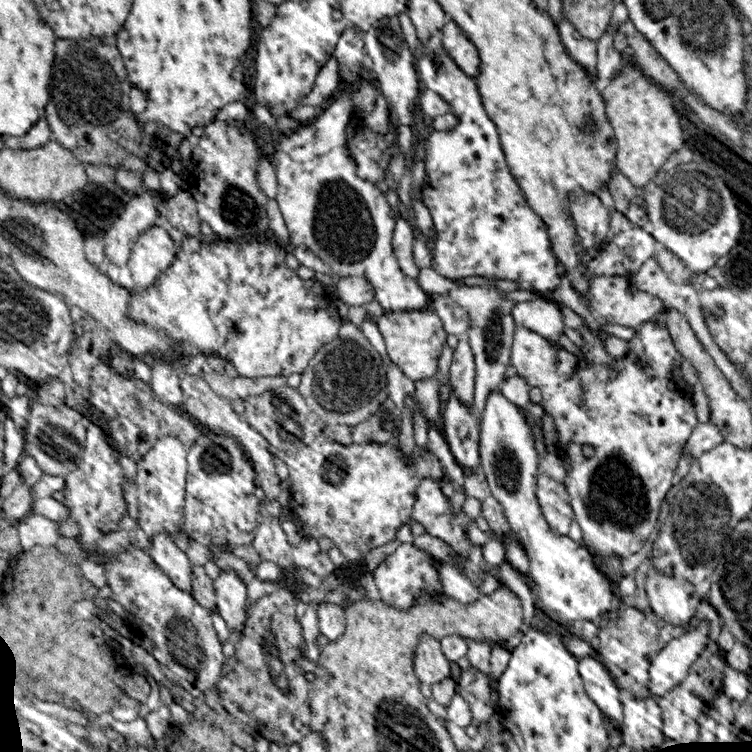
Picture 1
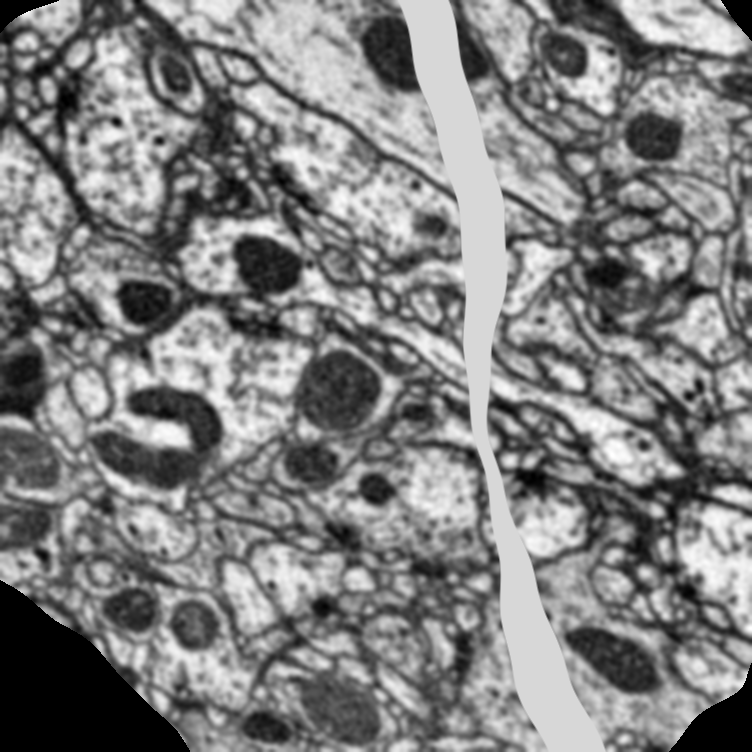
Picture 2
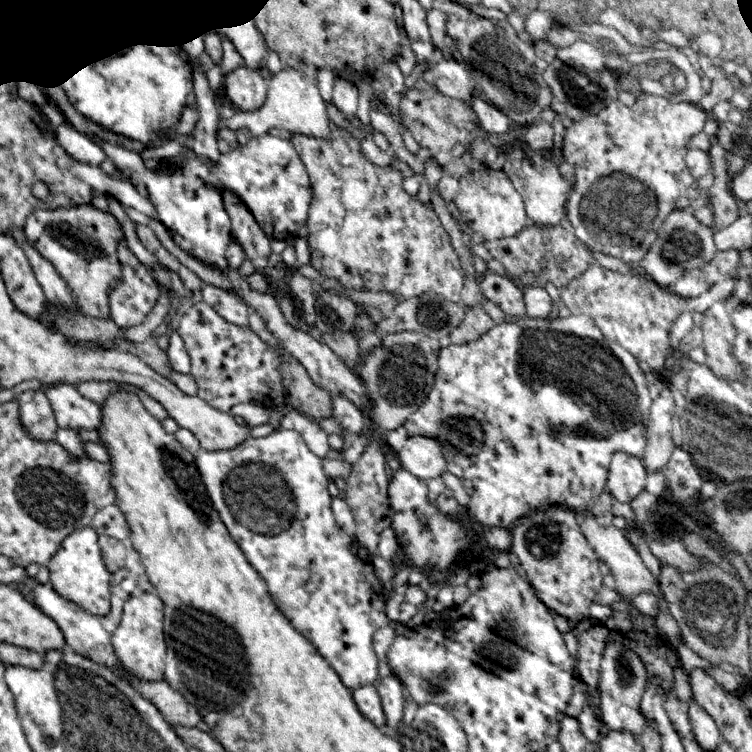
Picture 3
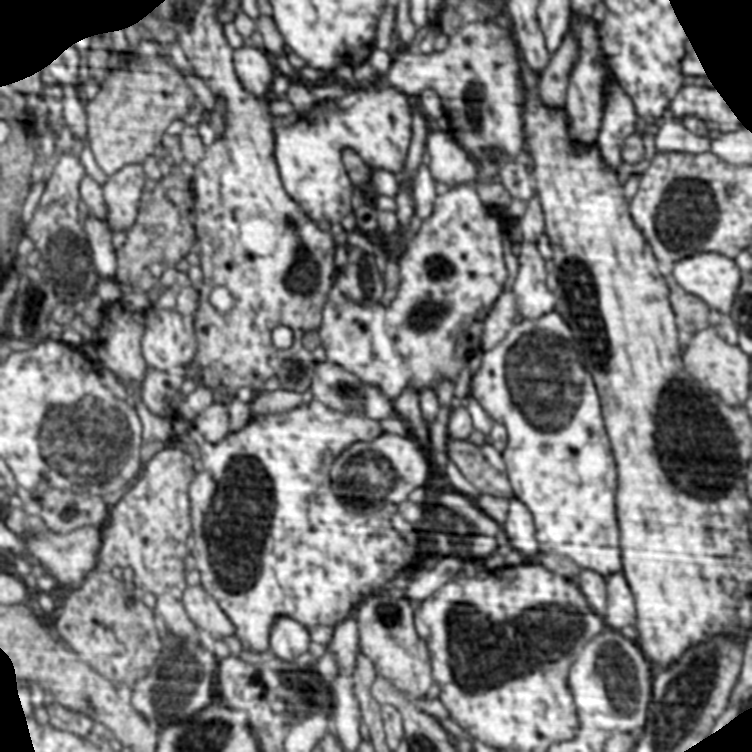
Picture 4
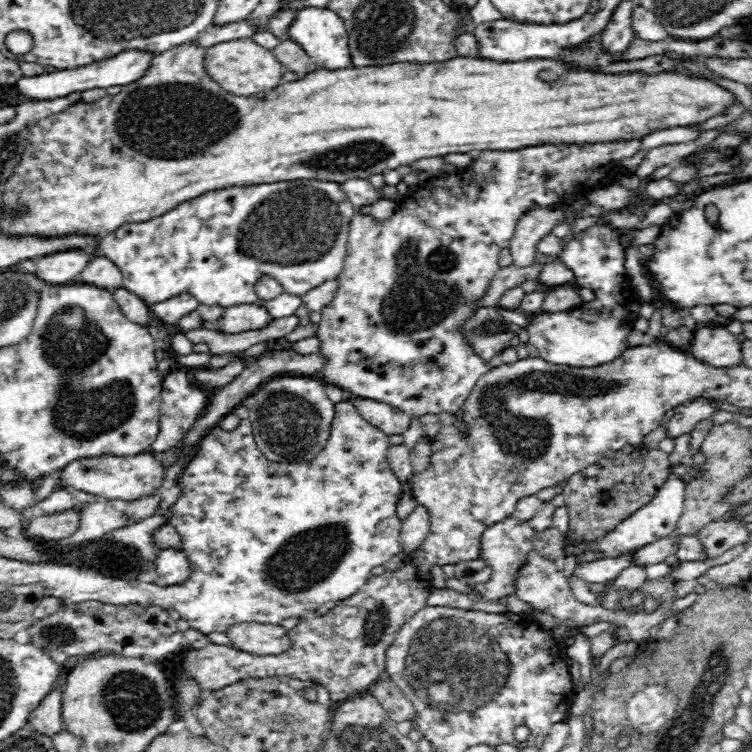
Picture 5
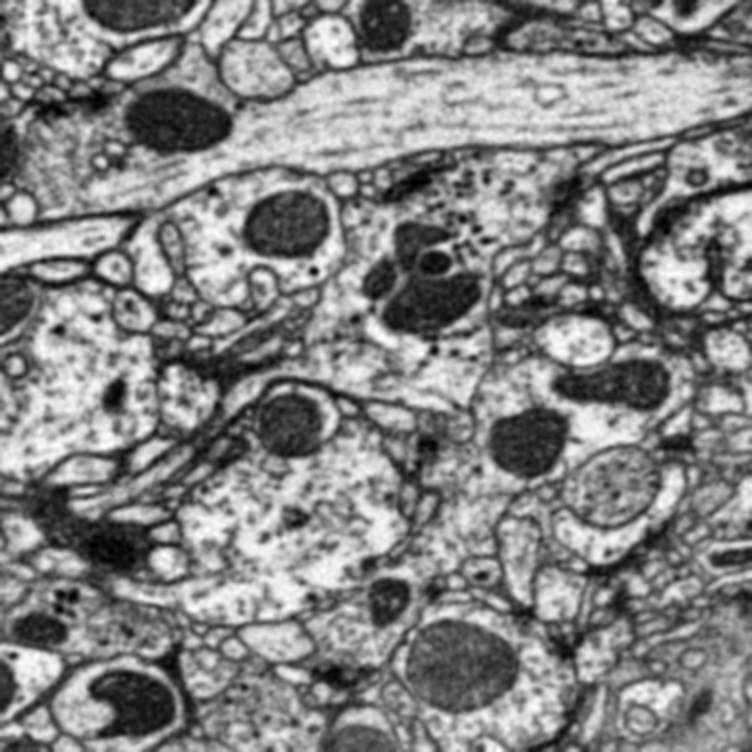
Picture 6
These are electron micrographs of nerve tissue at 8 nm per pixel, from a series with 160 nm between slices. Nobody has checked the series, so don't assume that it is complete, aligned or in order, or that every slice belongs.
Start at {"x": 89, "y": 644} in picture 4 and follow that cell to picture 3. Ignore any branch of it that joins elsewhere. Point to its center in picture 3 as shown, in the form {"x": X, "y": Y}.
{"x": 720, "y": 333}

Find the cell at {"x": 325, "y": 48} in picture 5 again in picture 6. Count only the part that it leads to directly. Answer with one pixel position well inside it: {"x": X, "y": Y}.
{"x": 330, "y": 38}

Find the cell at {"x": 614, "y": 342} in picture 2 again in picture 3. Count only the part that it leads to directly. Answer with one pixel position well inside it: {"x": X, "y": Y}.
{"x": 132, "y": 295}

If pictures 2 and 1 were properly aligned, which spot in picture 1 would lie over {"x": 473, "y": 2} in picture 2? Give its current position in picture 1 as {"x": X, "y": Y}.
{"x": 641, "y": 108}

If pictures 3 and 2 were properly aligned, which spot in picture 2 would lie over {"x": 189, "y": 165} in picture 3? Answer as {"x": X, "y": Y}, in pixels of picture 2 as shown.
{"x": 650, "y": 498}

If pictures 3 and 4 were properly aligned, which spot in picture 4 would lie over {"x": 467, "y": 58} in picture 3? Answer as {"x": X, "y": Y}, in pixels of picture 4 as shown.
{"x": 80, "y": 227}

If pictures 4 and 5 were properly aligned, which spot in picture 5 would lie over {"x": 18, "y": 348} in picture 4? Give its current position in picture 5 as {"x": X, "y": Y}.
{"x": 562, "y": 682}

